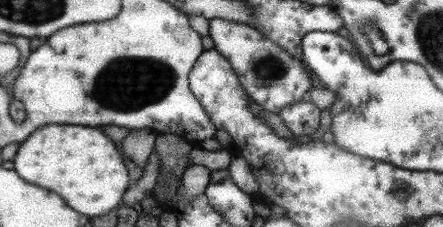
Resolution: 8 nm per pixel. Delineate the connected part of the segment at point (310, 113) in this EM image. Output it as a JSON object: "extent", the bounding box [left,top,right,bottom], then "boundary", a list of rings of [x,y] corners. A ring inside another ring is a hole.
{"extent":[278,98,321,140],"boundary":[[[307,98],[287,105],[278,112],[289,130],[300,139],[307,140],[319,130],[321,109]]]}

